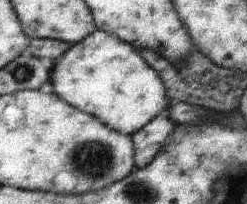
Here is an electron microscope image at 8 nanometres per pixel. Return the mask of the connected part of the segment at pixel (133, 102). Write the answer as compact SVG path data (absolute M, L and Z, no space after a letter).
M94 30L82 41L73 44L52 68L49 77L52 83L54 95L58 95L62 101L74 105L76 109L84 111L88 115L94 115L102 123L106 123L110 129L131 136L140 131L146 123L156 119L159 114L166 114L171 101L166 97L166 87L160 79L160 75L144 61L144 58L128 45L125 41L106 33L104 30Z

